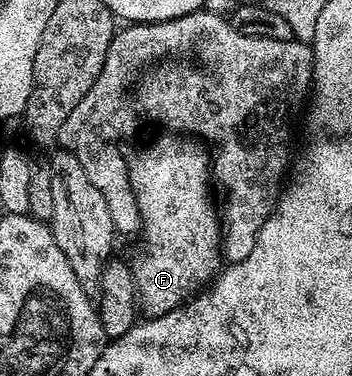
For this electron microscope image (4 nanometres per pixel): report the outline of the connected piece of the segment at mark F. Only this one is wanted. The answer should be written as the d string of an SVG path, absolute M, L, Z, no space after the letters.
M174 131L163 134L128 161L142 237L142 254L132 261L132 270L140 309L147 318L186 304L219 272L224 261L220 213L210 202L211 154L189 136Z

